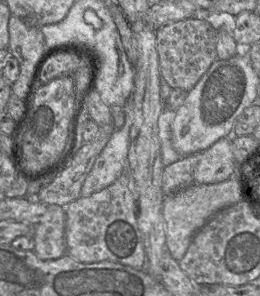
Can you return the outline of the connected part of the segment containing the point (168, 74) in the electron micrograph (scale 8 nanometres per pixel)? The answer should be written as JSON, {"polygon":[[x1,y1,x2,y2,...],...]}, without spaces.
{"polygon":[[188,18,163,25,155,33,161,78,173,89,190,91,218,59,218,30,213,26,212,20]]}

